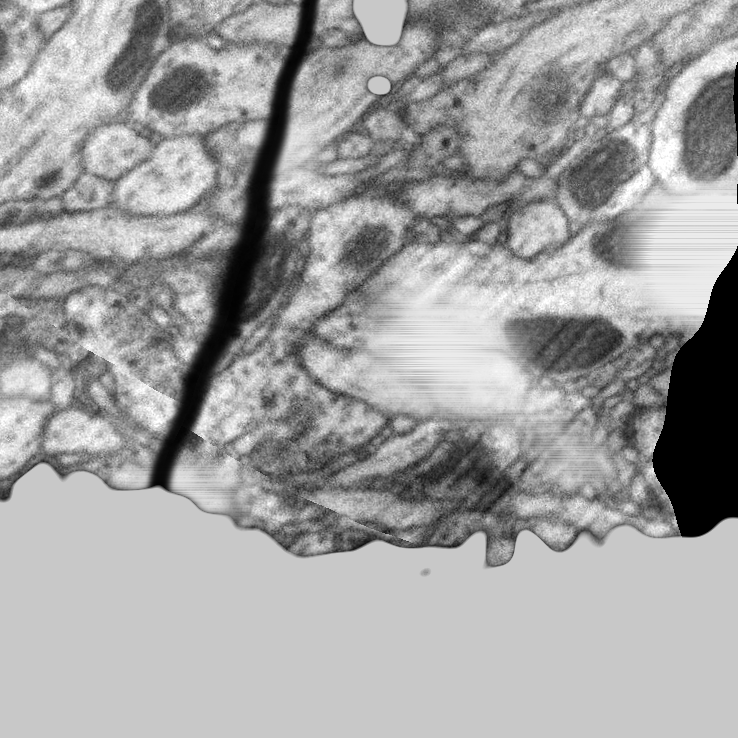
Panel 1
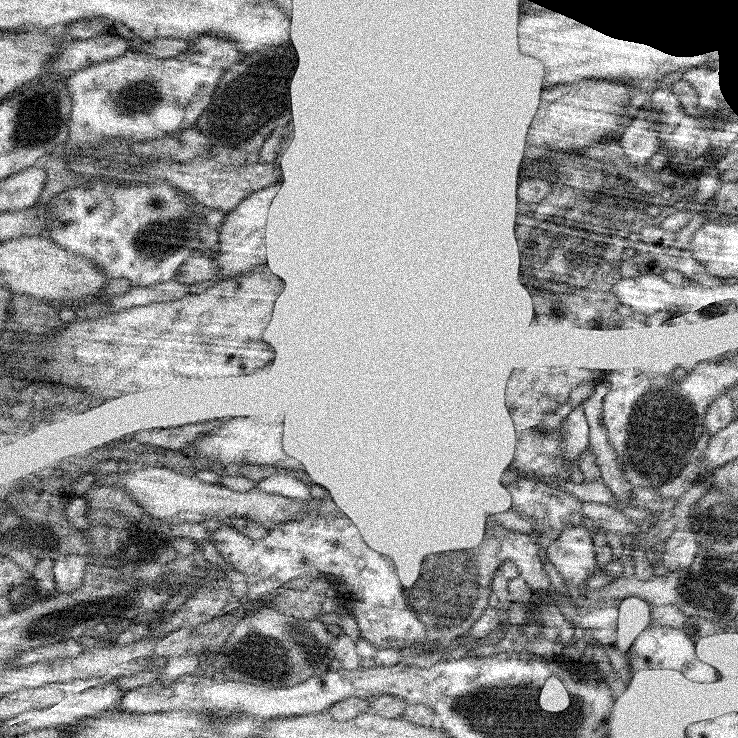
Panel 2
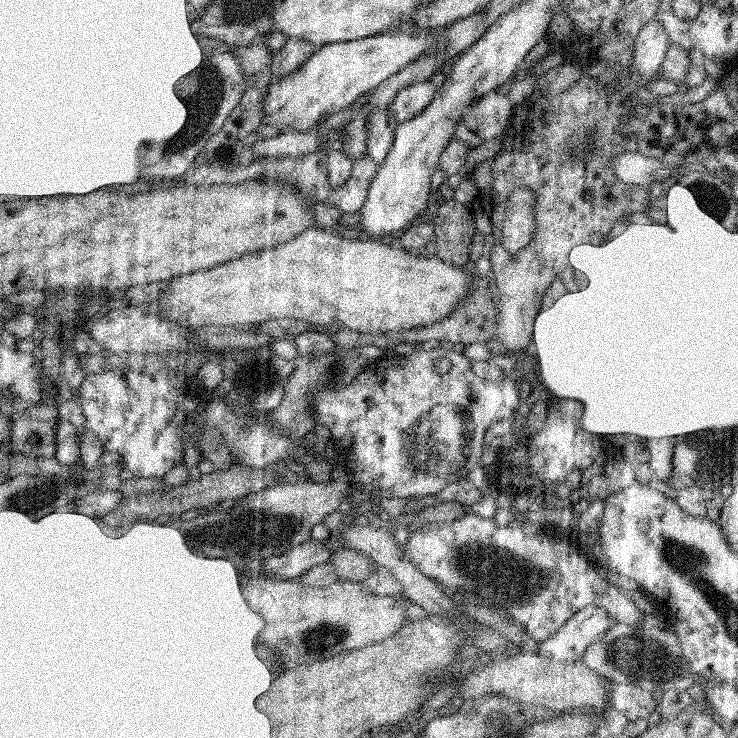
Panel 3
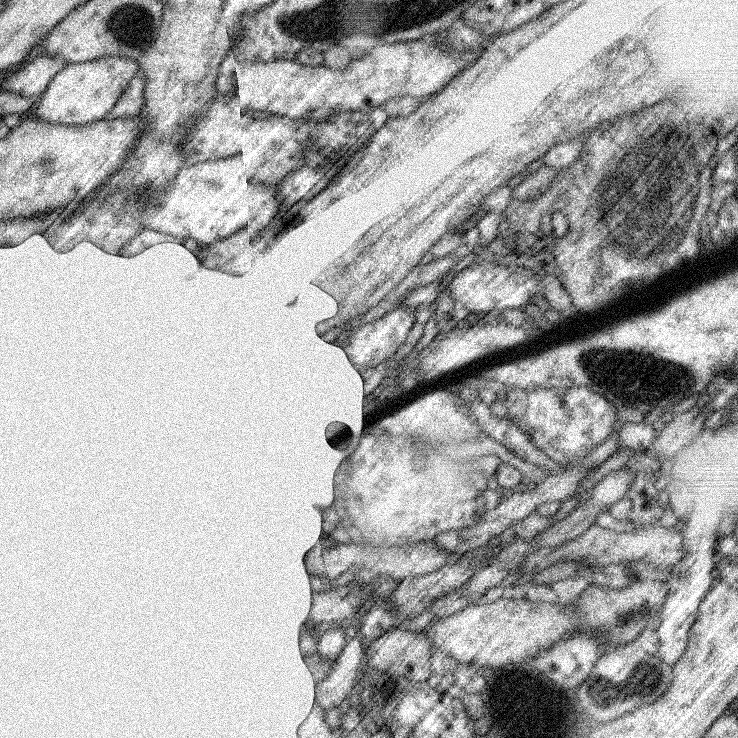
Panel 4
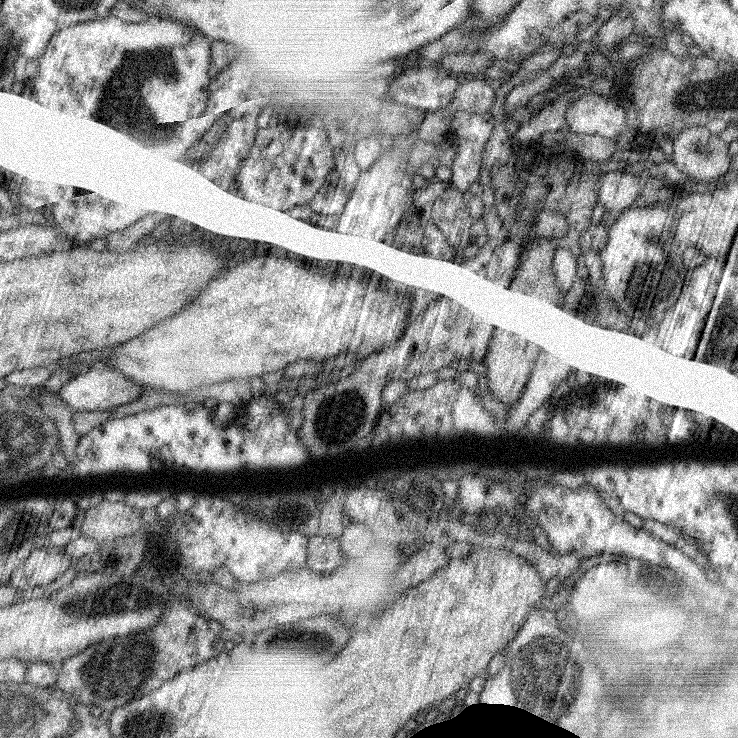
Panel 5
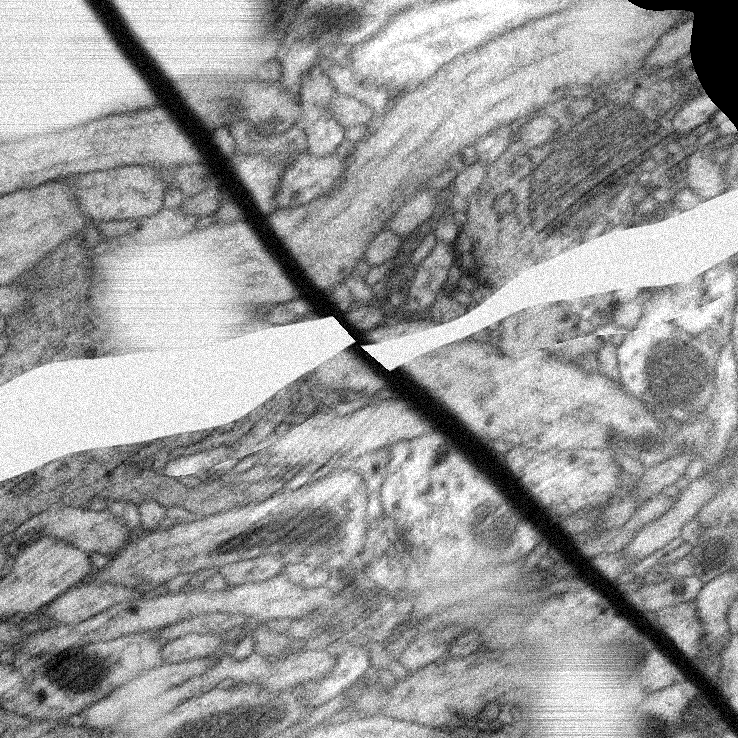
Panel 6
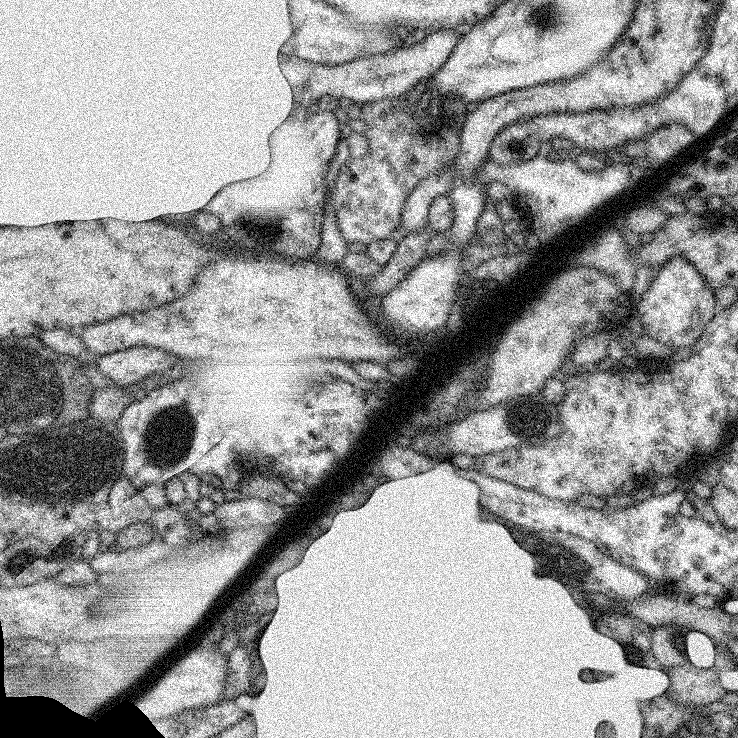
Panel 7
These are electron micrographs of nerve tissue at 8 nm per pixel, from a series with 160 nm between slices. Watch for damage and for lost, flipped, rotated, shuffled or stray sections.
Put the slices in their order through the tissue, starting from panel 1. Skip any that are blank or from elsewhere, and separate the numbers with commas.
1, 4, 6, 2, 3, 5, 7

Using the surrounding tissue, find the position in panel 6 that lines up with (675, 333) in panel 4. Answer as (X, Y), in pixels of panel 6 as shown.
(700, 405)

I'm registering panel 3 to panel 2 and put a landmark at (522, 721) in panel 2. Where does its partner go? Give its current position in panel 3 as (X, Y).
(508, 581)

